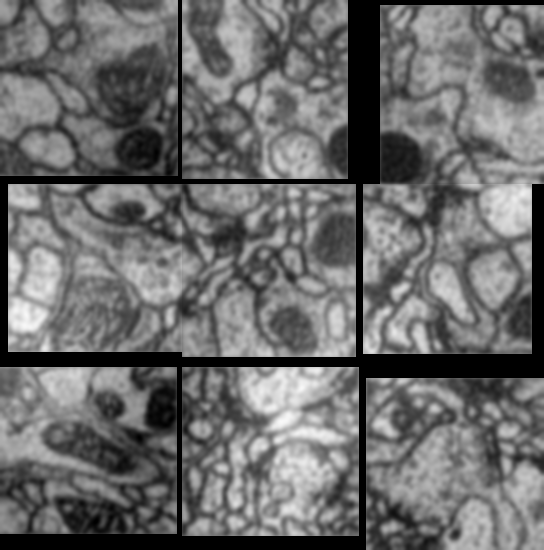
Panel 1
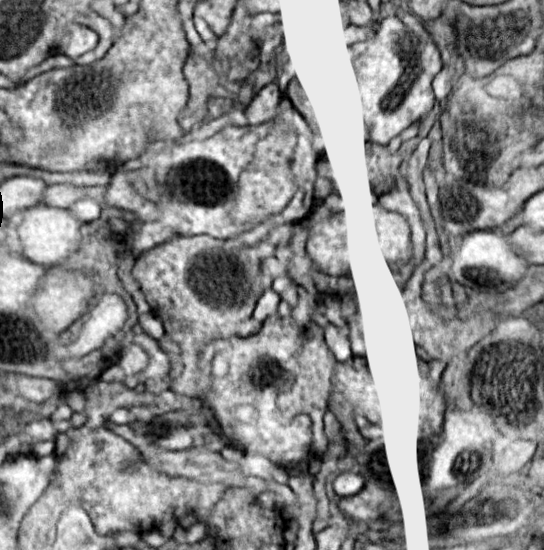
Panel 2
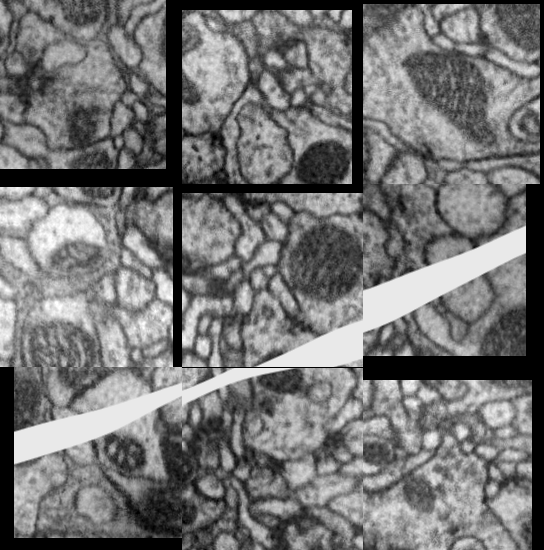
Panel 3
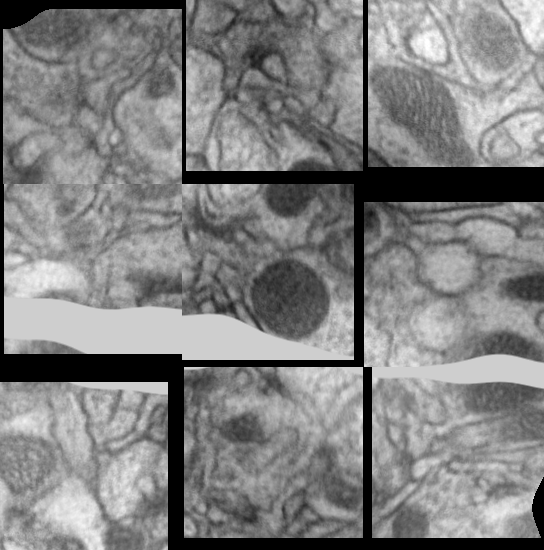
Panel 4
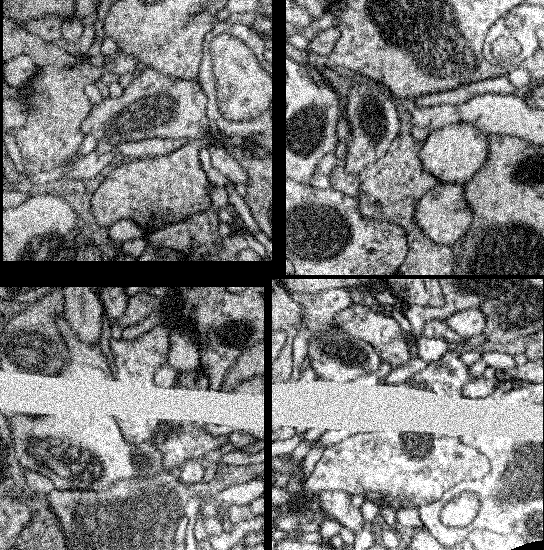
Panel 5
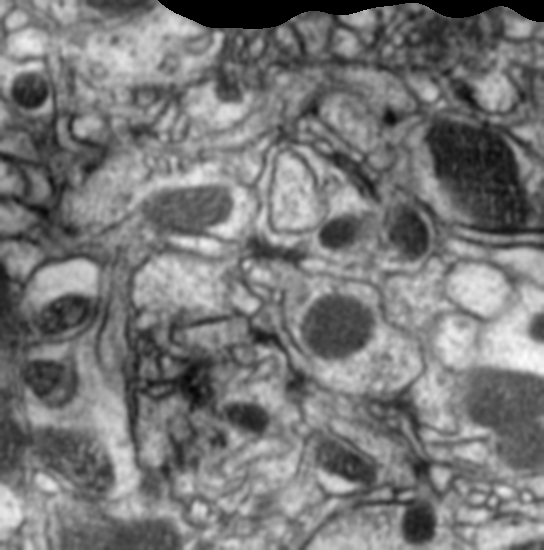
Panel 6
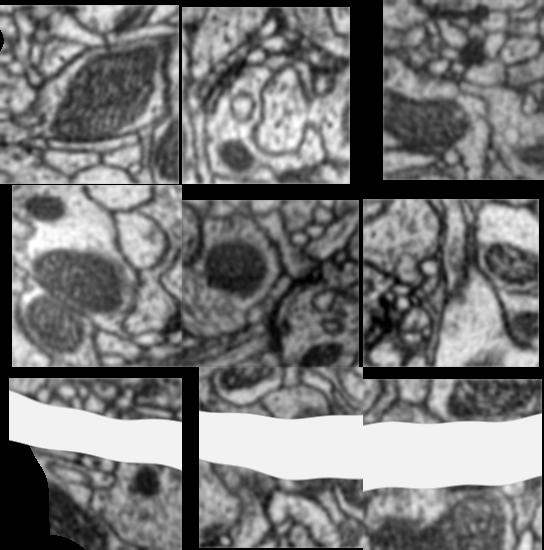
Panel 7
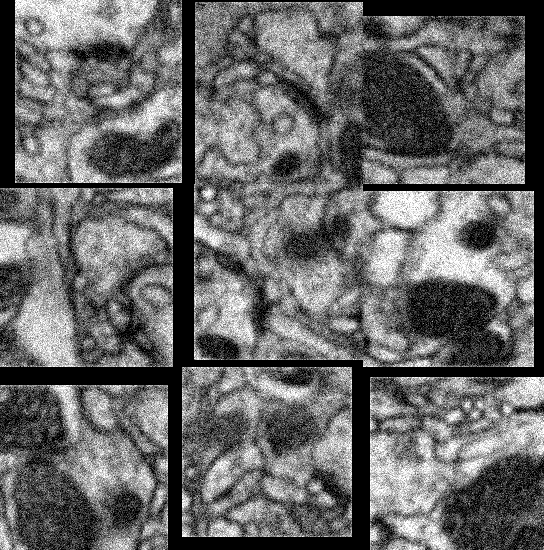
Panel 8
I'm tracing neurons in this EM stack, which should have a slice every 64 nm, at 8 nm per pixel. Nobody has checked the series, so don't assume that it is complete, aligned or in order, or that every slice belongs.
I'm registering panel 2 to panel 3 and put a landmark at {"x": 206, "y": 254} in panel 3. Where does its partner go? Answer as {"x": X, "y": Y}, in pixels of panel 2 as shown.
{"x": 343, "y": 267}

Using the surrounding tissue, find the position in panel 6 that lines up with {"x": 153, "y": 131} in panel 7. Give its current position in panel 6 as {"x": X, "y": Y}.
{"x": 430, "y": 217}

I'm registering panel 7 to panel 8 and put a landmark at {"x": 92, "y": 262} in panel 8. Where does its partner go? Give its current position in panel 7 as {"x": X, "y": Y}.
{"x": 423, "y": 252}

